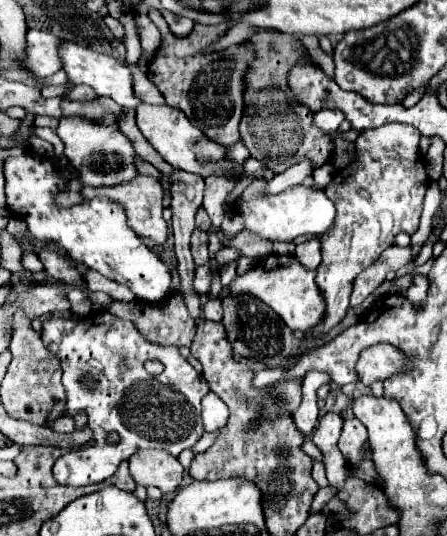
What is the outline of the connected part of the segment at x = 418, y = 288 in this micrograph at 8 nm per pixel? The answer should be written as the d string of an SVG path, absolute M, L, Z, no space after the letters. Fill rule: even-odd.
M414 276L414 282L412 282L412 286L408 288L406 298L408 298L412 304L420 306L420 304L424 304L426 294L428 294L428 278L426 278L426 276Z

